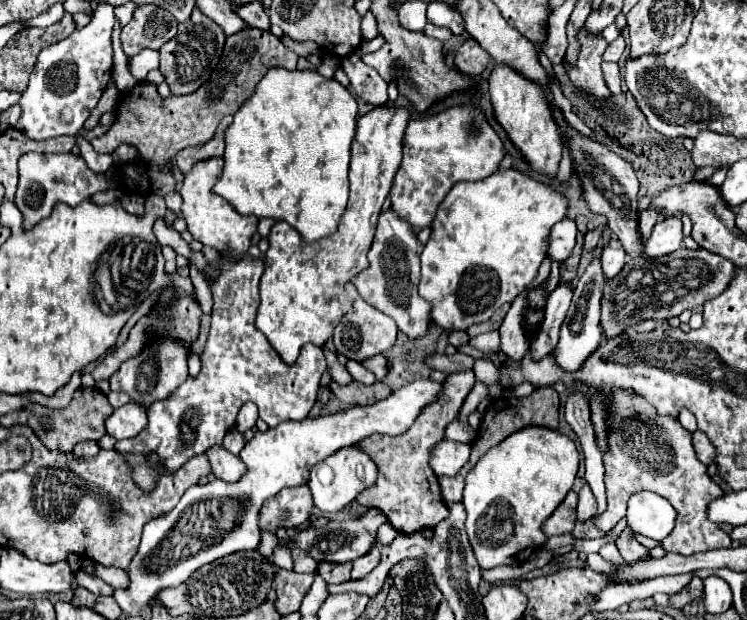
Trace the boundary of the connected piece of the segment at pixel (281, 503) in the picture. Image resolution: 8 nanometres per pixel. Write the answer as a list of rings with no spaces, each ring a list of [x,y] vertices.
[[[308,485],[286,487],[262,505],[260,529],[276,531],[278,527],[300,527],[308,519],[312,509],[314,501]]]

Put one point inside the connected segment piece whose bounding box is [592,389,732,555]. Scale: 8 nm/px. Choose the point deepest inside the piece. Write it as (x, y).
(646, 451)

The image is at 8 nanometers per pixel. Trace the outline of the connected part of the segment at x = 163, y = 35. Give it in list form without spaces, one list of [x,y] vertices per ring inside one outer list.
[[[140,5],[128,25],[122,27],[122,49],[128,57],[142,49],[160,49],[176,35],[178,21],[158,5]]]

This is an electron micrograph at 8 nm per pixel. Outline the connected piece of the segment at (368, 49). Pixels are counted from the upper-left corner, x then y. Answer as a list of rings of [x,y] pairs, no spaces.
[[[378,35],[373,40],[371,40],[369,42],[363,42],[362,44],[360,44],[360,47],[358,47],[358,49],[356,49],[355,53],[358,56],[362,57],[362,55],[377,51],[378,49],[380,49],[383,46],[384,43],[385,43],[384,38],[380,35]]]

